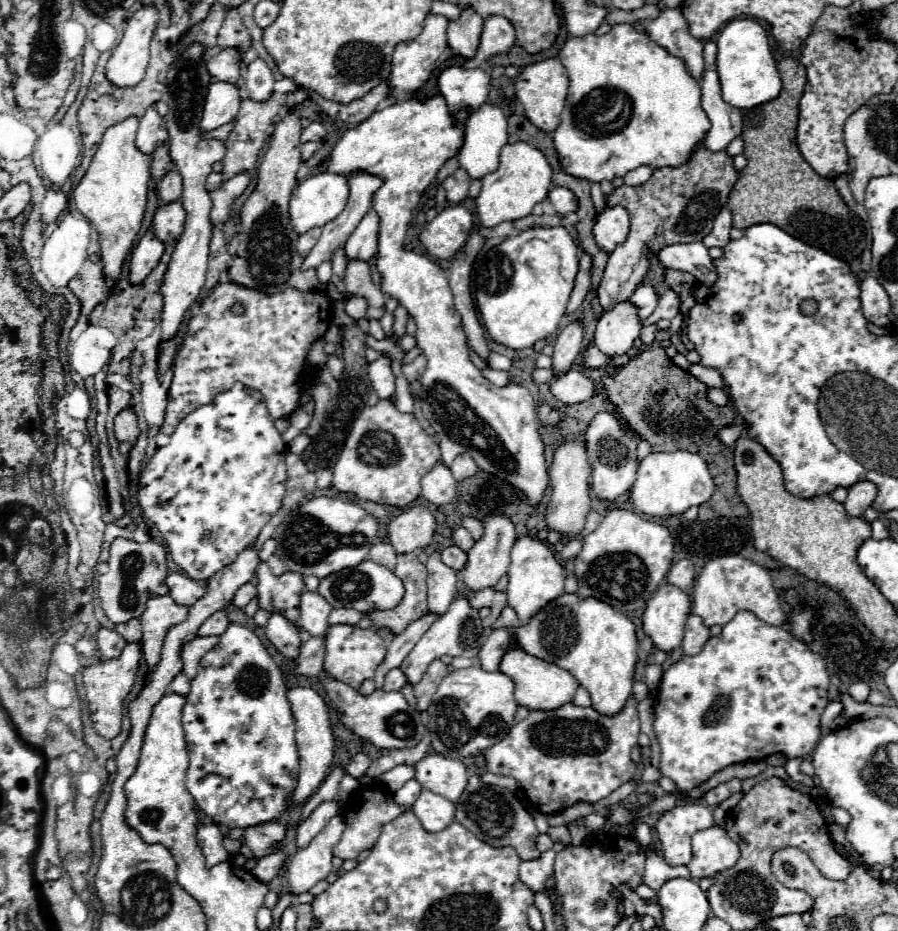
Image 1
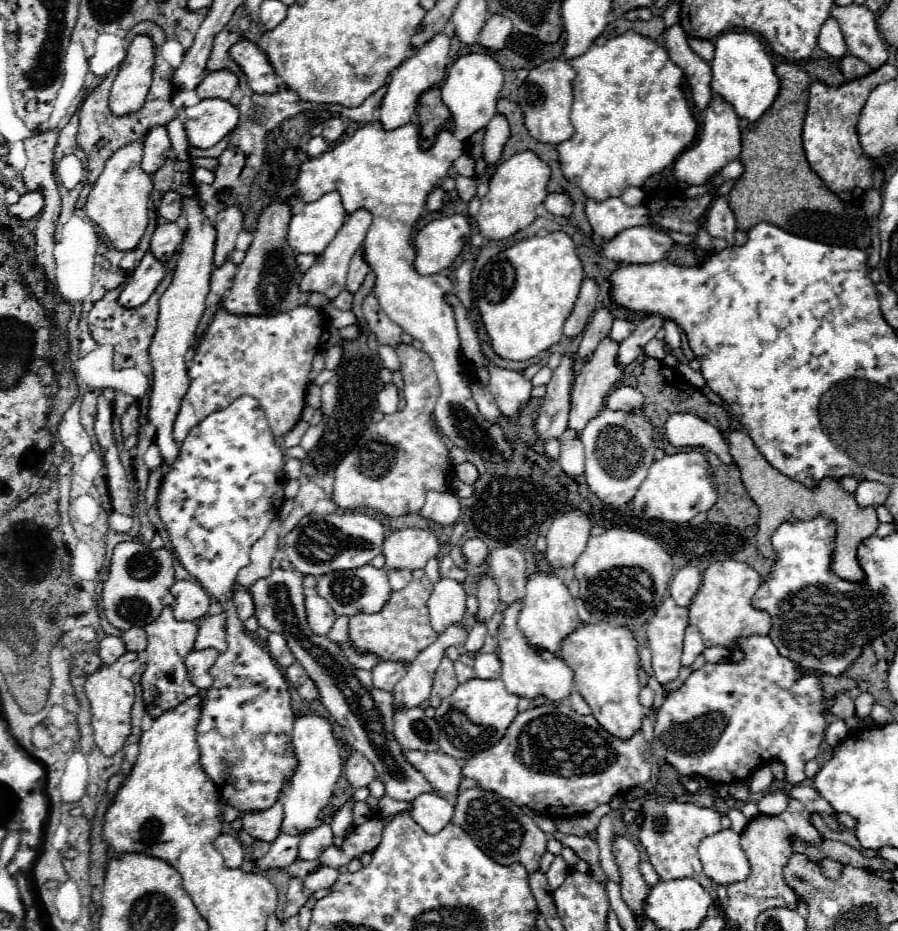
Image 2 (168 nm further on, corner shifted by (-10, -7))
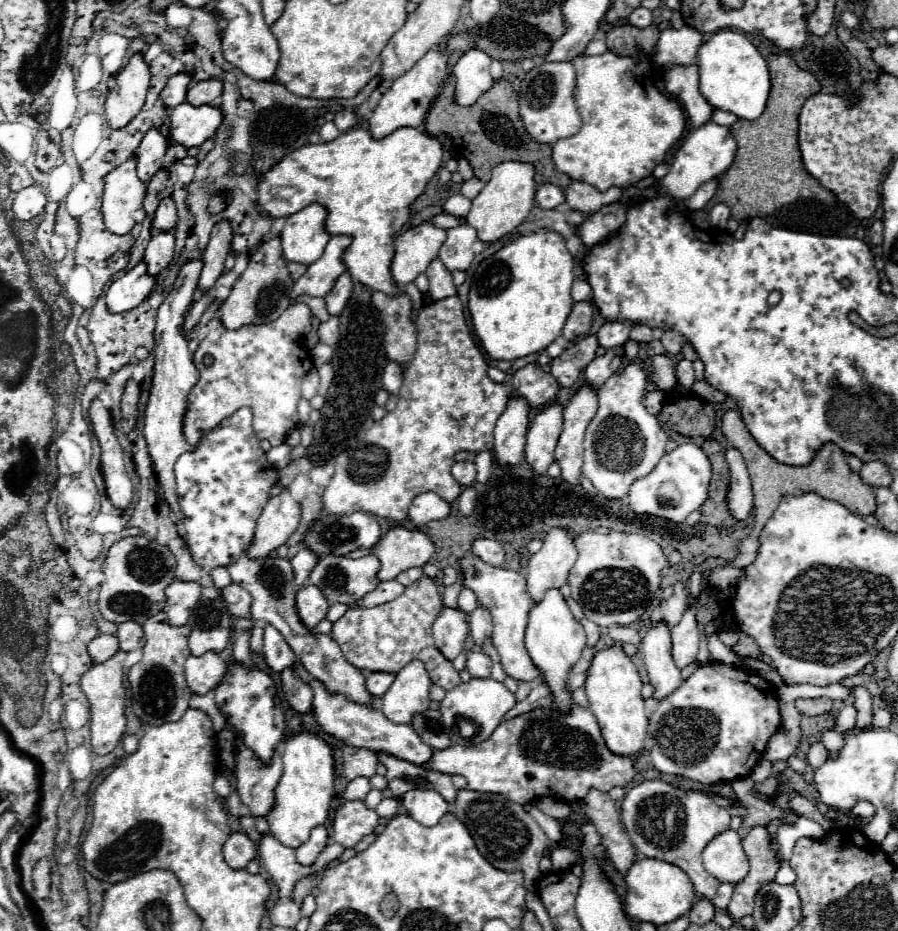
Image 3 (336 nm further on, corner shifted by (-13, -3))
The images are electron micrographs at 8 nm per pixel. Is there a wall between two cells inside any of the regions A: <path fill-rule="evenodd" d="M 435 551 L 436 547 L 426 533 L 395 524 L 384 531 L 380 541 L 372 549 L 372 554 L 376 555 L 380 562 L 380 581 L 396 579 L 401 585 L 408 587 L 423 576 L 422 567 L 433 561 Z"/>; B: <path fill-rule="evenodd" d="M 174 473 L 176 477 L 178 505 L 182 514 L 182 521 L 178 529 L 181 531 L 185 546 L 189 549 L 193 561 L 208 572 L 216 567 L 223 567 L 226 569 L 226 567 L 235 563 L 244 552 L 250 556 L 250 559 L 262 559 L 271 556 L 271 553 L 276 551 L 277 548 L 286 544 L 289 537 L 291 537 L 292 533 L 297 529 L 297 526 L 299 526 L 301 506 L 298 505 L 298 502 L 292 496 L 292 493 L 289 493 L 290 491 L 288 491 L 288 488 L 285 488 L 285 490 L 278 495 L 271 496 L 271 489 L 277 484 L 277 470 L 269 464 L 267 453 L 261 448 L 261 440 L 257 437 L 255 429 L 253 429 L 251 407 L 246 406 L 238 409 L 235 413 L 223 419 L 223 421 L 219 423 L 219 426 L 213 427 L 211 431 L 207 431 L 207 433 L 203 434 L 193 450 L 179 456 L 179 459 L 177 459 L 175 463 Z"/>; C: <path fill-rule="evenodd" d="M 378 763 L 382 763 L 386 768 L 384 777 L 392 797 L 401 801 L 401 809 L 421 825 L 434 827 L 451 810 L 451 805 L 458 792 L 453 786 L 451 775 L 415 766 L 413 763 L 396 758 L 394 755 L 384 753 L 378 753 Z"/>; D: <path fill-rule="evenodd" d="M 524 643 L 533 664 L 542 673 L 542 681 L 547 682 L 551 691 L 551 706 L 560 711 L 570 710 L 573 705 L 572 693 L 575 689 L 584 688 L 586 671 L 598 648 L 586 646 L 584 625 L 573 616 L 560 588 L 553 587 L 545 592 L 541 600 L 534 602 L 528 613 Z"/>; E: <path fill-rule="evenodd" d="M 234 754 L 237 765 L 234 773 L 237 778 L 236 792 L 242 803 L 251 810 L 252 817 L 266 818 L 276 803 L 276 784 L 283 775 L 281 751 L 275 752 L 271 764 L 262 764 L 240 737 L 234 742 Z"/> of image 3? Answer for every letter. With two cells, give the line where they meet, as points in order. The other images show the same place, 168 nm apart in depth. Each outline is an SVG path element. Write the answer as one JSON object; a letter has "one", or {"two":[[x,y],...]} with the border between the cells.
{"A":{"two":[[421,568],[419,566],[407,568],[395,578]]},"B":{"two":[[271,496],[256,520],[252,541],[246,548],[246,551]]},"C":{"two":[[401,800],[409,790],[433,788],[451,804]]},"D":{"two":[[586,646],[581,651],[579,658],[568,670],[565,689],[571,694]]},"E":"one"}

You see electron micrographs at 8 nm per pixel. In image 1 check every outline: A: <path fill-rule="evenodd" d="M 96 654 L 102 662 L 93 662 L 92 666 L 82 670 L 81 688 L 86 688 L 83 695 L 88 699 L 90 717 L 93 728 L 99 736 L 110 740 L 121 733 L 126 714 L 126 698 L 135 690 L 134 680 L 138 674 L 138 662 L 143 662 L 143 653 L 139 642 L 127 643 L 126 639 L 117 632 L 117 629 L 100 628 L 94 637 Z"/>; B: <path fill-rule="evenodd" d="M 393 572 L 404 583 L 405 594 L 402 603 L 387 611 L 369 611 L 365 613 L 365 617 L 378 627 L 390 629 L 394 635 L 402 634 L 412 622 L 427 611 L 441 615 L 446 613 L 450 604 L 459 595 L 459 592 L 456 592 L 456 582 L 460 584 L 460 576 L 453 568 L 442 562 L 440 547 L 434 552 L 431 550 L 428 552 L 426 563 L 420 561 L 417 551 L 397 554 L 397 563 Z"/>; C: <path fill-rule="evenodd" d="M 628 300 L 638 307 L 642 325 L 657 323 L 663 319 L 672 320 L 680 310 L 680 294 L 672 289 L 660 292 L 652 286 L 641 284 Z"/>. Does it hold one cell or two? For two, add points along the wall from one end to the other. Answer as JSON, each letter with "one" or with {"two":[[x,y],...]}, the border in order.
{"A":{"two":[[126,642],[116,657],[102,660]]},"B":{"two":[[425,563],[427,572],[427,610]]},"C":{"two":[[660,292],[659,299],[652,313],[641,320]]}}

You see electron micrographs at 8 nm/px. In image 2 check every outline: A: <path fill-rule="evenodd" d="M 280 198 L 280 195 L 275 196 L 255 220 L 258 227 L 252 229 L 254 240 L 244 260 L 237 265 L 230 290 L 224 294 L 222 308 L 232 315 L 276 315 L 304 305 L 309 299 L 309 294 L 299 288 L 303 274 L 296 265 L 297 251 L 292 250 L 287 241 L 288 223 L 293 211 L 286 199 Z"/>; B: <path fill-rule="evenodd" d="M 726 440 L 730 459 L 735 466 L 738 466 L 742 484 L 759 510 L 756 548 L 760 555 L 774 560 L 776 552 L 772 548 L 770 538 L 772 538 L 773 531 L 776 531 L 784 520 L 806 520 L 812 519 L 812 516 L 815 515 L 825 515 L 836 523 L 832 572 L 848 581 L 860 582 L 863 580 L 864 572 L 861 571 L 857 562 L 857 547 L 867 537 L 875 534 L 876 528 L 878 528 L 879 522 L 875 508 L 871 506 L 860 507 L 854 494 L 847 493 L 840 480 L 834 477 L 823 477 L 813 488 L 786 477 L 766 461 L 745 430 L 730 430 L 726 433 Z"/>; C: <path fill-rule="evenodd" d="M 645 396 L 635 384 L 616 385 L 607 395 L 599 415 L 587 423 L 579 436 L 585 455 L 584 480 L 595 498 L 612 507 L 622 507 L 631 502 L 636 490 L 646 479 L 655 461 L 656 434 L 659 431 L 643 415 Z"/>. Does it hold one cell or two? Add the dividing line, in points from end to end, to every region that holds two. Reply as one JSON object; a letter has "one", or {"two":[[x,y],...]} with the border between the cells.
{"A":"one","B":"one","C":{"two":[[604,406],[612,409],[640,411]]}}

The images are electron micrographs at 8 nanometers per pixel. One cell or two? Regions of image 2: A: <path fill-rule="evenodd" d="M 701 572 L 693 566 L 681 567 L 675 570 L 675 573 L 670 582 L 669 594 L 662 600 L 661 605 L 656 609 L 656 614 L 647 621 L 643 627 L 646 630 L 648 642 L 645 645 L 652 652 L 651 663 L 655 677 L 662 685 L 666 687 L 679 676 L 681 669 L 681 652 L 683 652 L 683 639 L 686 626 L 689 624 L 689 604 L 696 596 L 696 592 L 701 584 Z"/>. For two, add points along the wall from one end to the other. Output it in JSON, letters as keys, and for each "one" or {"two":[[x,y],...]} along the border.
{"A":{"two":[[668,595],[680,606],[688,607]]}}

